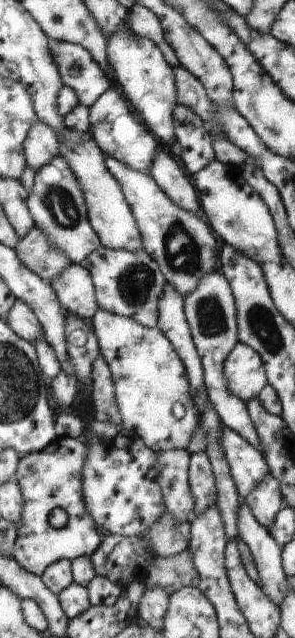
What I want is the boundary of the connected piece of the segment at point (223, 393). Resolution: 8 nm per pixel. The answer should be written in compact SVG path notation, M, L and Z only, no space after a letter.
M215 269L211 274L205 274L197 284L196 291L184 297L184 310L190 327L192 340L202 361L204 371L204 386L208 401L212 403L219 419L229 429L238 433L255 449L263 453L259 436L252 424L246 403L229 391L225 376L224 363L229 353L238 344L238 327L236 322L236 305L227 278Z

